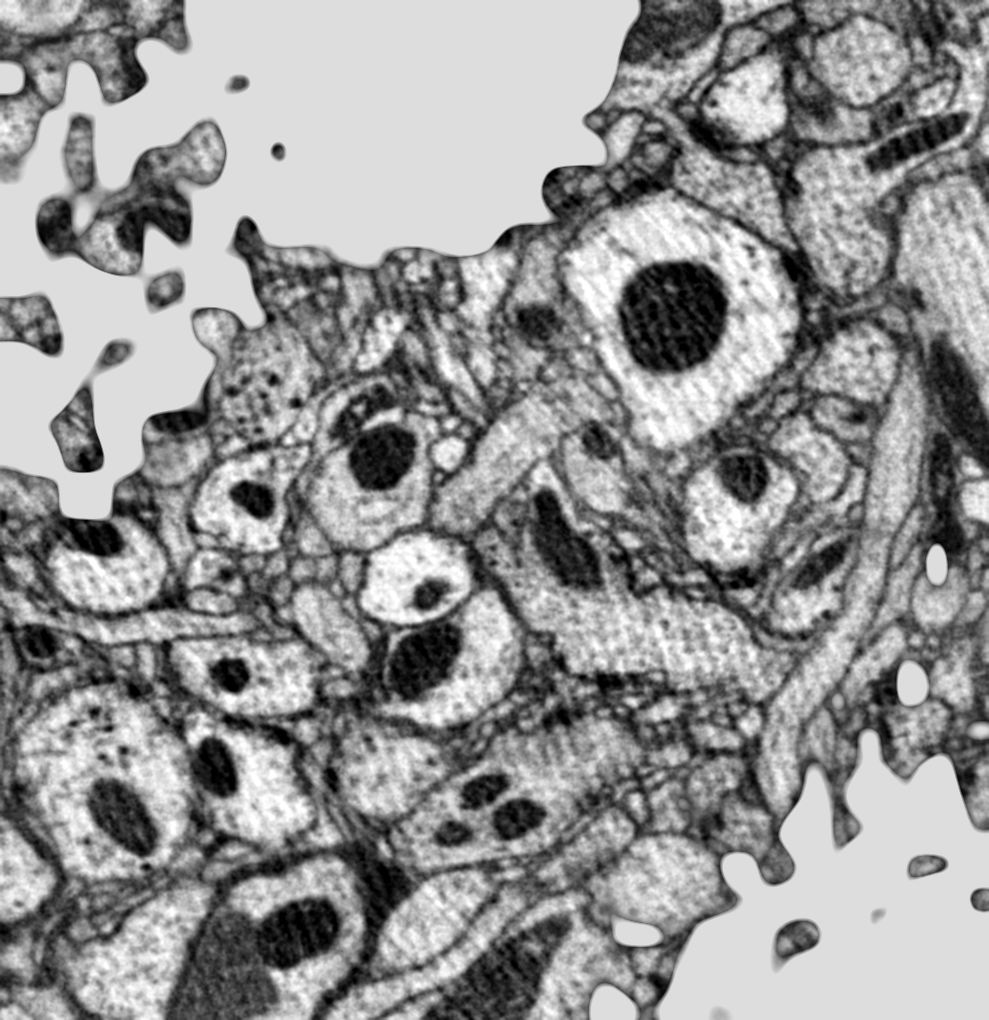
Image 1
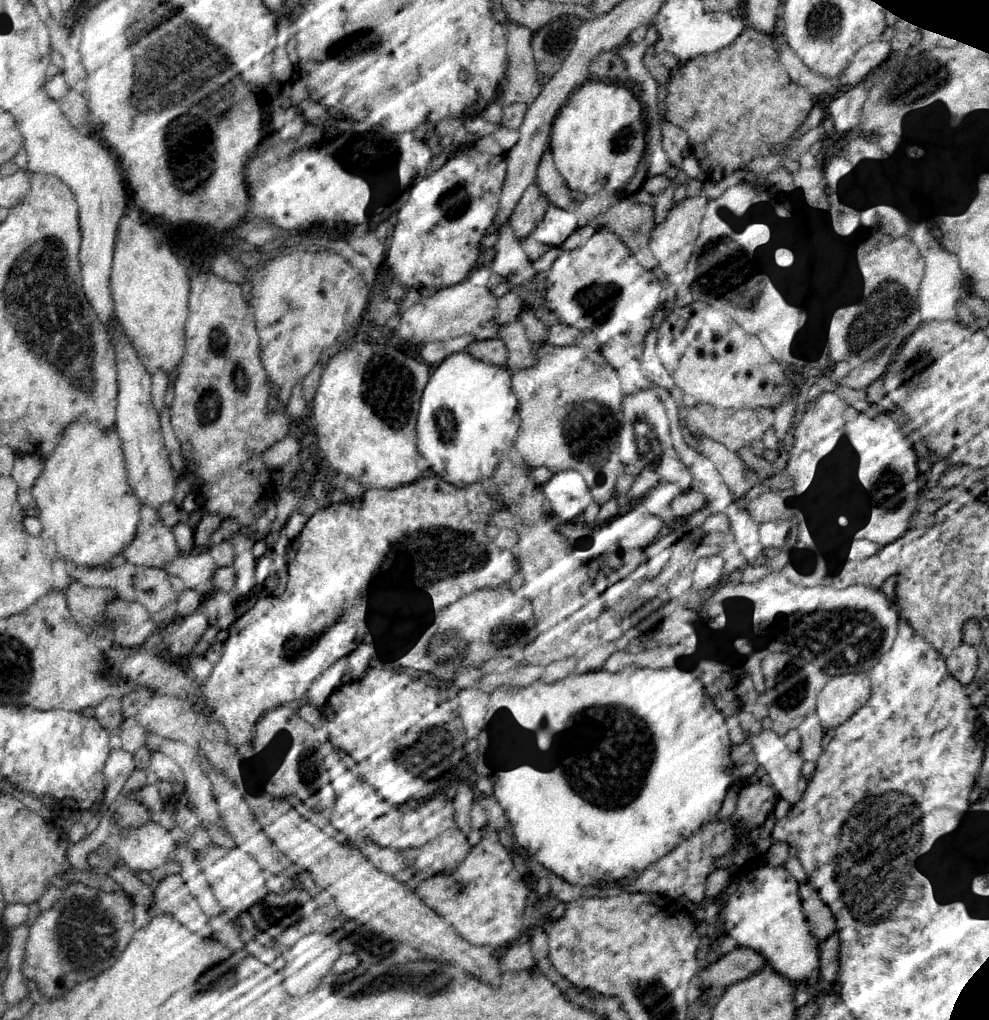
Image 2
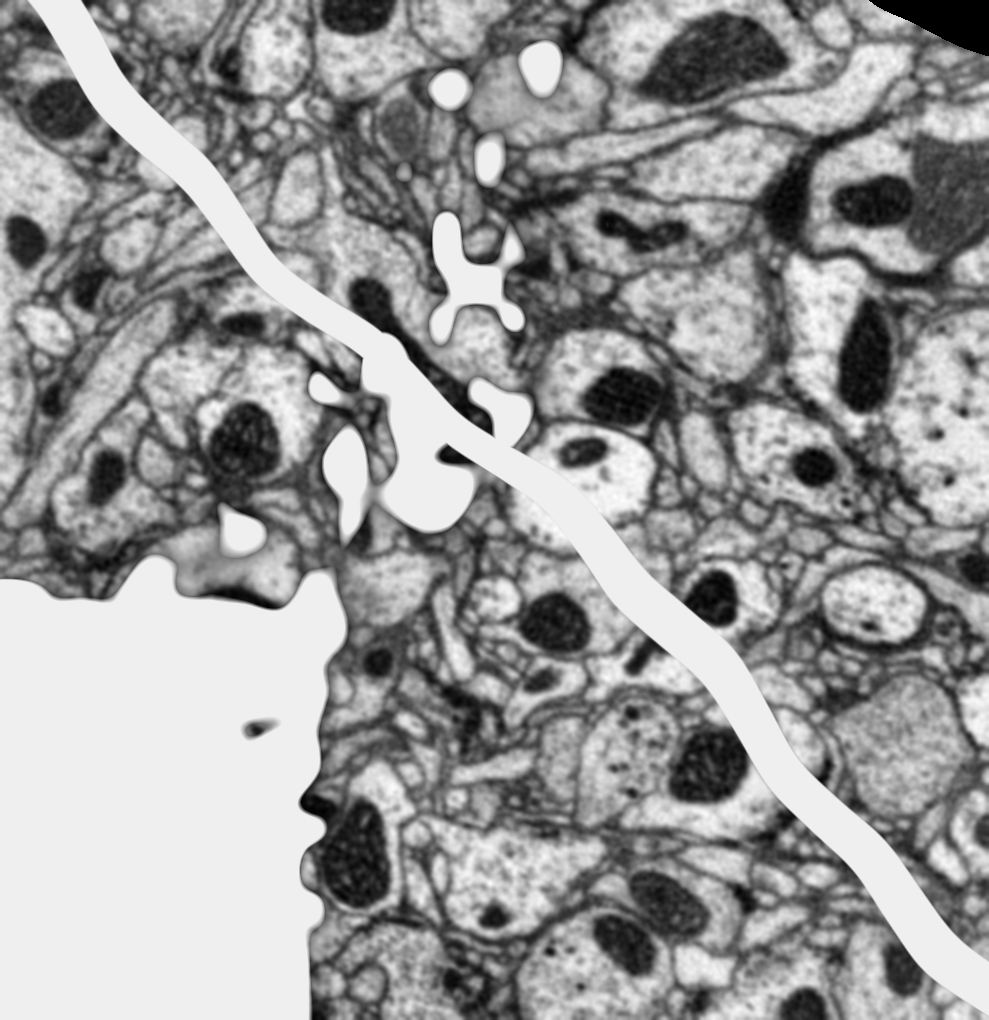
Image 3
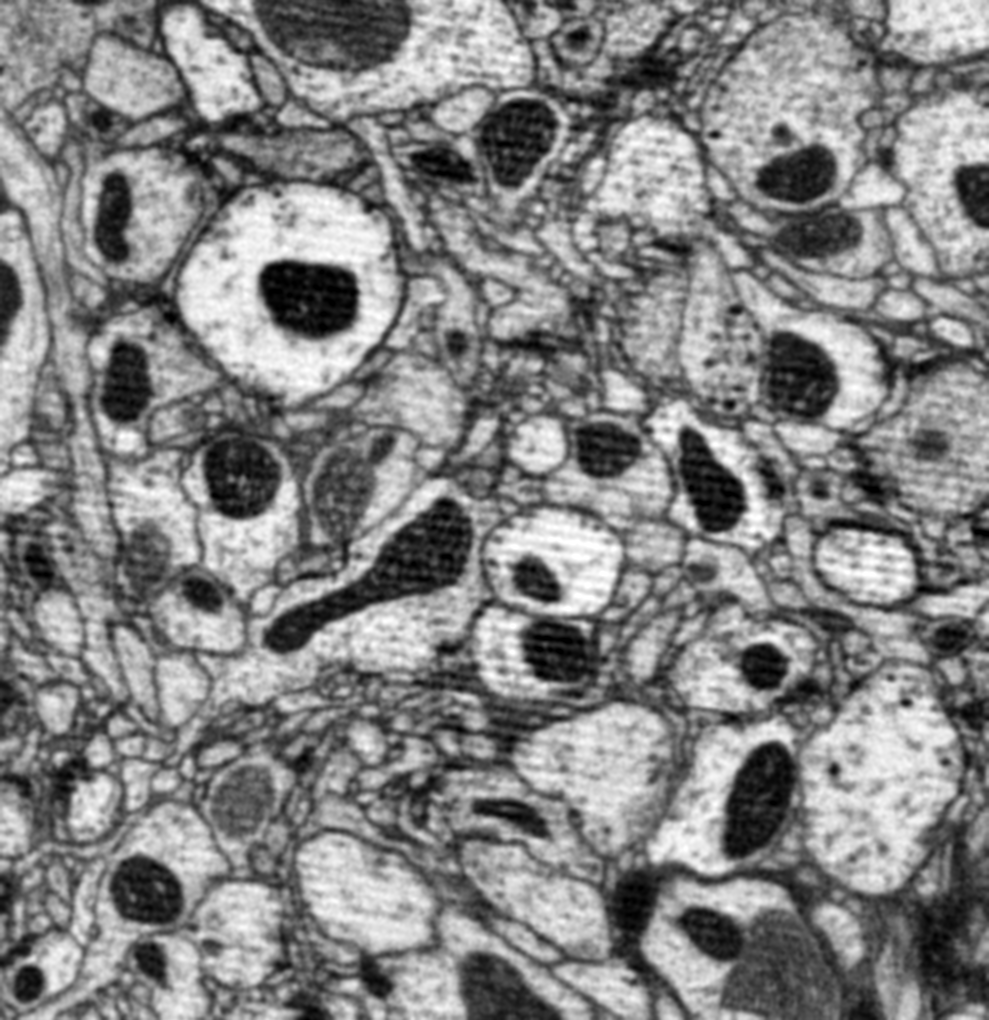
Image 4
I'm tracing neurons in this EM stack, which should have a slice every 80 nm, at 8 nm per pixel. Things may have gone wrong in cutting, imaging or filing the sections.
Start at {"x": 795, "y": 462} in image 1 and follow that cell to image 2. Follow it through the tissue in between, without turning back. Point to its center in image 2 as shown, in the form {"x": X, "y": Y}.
{"x": 358, "y": 813}

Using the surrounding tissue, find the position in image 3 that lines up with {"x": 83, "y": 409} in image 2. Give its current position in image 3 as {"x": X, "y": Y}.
{"x": 607, "y": 95}

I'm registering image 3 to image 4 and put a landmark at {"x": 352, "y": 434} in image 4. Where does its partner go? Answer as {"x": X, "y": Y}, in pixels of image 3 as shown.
{"x": 326, "y": 529}

